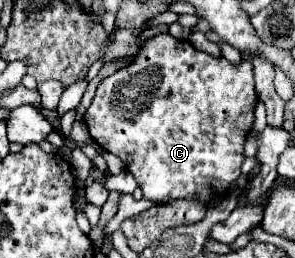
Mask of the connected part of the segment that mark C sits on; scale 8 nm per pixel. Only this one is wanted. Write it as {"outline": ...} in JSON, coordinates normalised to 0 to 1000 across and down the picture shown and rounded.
{"outline":[[[553,124],[485,171],[458,248],[397,271],[329,333],[281,473],[295,481],[308,535],[349,581],[424,628],[424,659],[464,690],[492,767],[532,783],[566,767],[668,767],[708,783],[769,752],[783,713],[817,682],[831,612],[824,558],[858,496],[864,403],[871,357],[844,240],[790,256],[763,225],[722,225],[661,194],[647,163],[600,155]]]}

